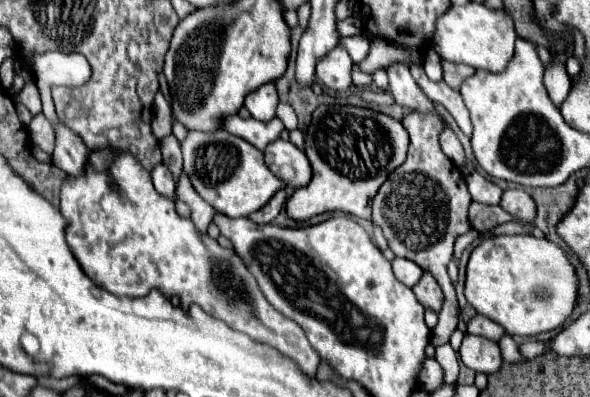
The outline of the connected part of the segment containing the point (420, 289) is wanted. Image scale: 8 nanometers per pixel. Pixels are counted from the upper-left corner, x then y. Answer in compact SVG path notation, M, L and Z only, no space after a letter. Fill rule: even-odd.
M424 272L420 282L412 290L414 290L414 294L422 306L434 308L434 310L442 308L442 304L444 304L442 288L440 288L440 284L436 284L436 278L430 272Z

